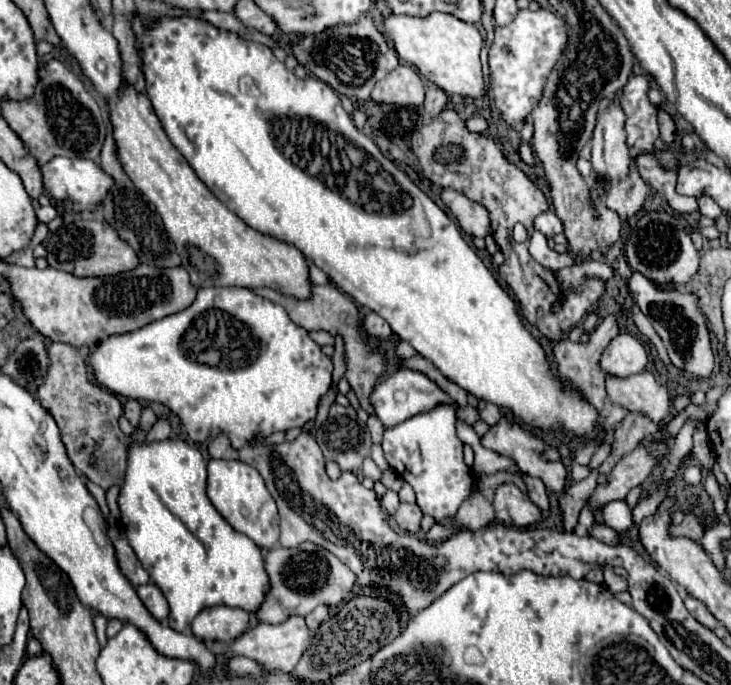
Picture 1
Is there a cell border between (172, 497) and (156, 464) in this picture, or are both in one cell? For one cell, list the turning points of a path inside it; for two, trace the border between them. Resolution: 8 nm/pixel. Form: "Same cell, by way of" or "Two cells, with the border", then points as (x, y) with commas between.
Same cell, by way of (167, 499)

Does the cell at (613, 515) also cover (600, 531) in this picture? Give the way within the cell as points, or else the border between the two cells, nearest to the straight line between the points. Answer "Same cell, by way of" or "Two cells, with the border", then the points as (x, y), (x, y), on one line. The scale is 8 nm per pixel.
Two cells, with the border (600, 518), (604, 524), (620, 533)

